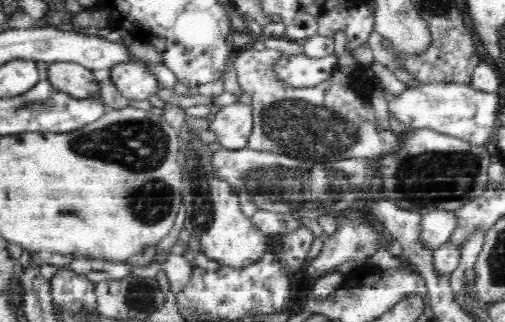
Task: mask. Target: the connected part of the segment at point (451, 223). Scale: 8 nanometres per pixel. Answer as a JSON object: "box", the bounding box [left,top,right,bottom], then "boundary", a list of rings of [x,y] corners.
{"box":[420,210,456,251],"boundary":[[[436,210],[422,214],[420,239],[426,249],[433,251],[446,244],[456,230],[456,215],[448,210]]]}

